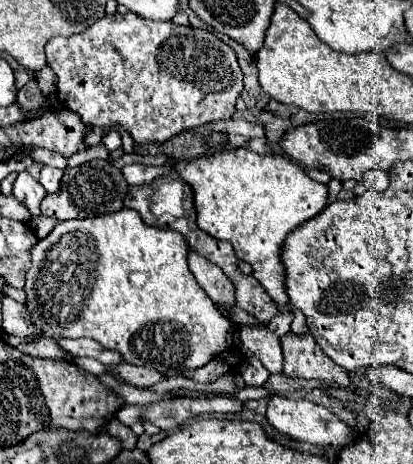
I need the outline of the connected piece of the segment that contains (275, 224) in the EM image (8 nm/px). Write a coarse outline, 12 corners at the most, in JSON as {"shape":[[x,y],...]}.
{"shape":[[245,147],[123,167],[131,185],[175,171],[197,227],[233,243],[281,313],[233,341],[281,373],[291,309],[279,249],[327,187]]}

